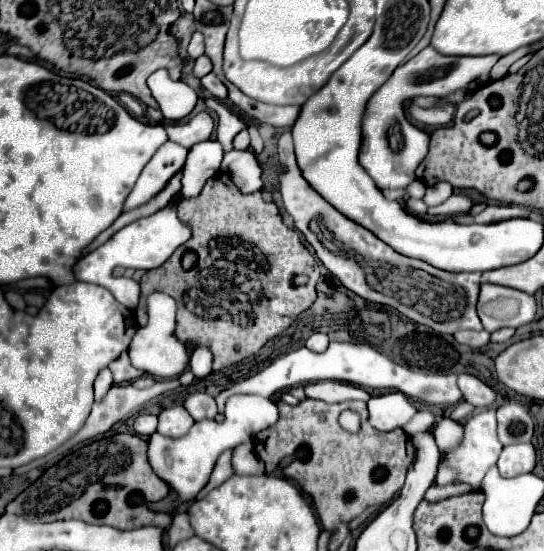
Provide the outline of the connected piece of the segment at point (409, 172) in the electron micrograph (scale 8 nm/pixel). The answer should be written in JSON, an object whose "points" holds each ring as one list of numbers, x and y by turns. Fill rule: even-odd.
{"points":[[426,46,414,58,400,64,392,72,392,76,386,80,386,84,382,84,376,90,376,94,370,98,366,114,364,114,362,144,360,144,358,162,368,172,368,176,376,182,376,186,380,188,387,199,391,201,402,200,404,195,422,199,426,191,425,183,414,176,414,170,428,154,430,138,426,132,418,130,406,120,403,109,404,102,412,100,414,96,446,98,446,96,454,94,456,90,476,90,482,84,482,80,484,80,484,84,490,82,490,68,496,64,496,60,498,60,498,56,480,56,480,58,476,58,476,56,464,56,464,58,442,56,434,48],[394,124,398,124,400,132,402,132,402,150,400,152,392,152,388,146,388,138,386,138,388,128]]}

